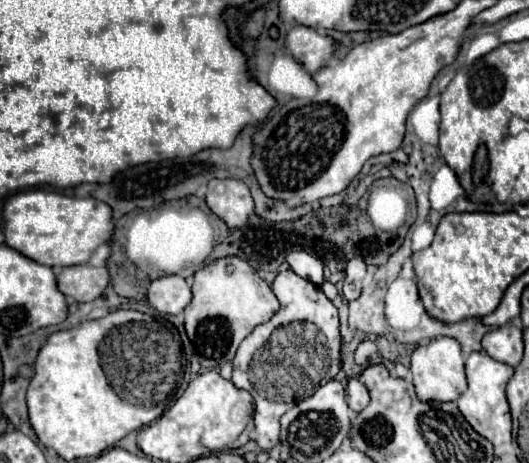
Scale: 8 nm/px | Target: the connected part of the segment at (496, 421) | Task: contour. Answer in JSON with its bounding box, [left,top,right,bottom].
[457,351,513,447]

